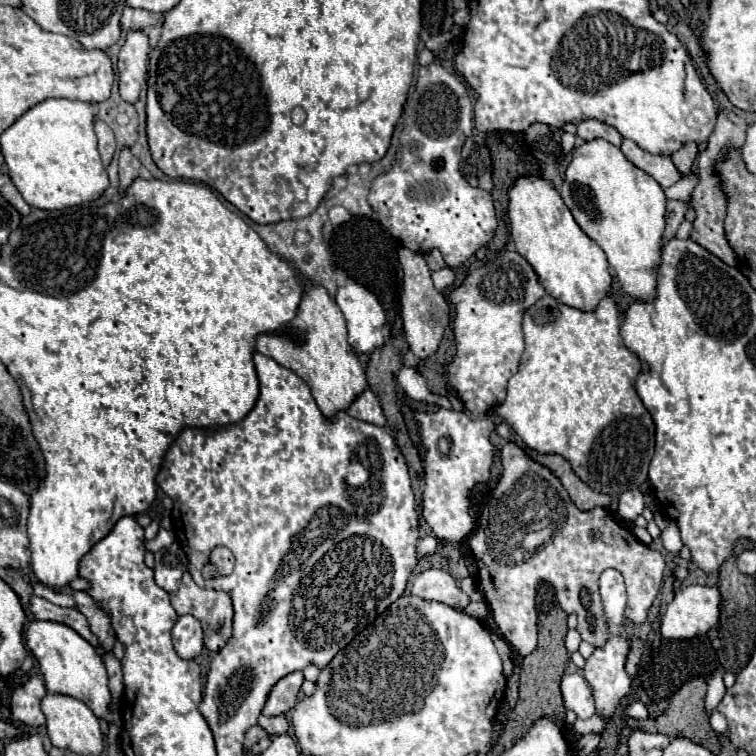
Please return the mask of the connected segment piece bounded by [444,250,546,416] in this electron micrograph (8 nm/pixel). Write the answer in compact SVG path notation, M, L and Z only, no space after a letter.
M502 252L494 264L484 264L470 272L464 282L450 292L454 314L456 356L444 366L448 388L456 392L460 402L474 416L486 414L506 398L506 384L518 372L522 340L522 316L536 300L546 294L538 274L518 252Z

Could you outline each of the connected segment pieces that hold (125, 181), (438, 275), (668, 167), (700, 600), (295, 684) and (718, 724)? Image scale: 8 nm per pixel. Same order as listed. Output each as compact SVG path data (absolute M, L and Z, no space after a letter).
M124 148L120 152L120 186L122 186L122 194L126 194L128 186L138 178L138 168L140 168L140 160L132 156L132 152L128 148Z
M440 268L436 272L432 272L432 280L434 280L434 286L444 292L448 286L452 286L454 282L454 272L450 268Z
M622 140L620 150L624 152L624 156L638 166L640 170L652 174L652 178L666 190L672 184L678 182L680 172L678 168L672 164L670 156L662 156L662 154L650 154L646 150L642 150L634 140Z
M686 586L676 592L660 618L660 636L668 640L694 638L716 626L720 592L716 586Z
M292 672L288 676L280 678L268 692L262 714L264 716L280 716L280 714L286 714L288 710L292 710L296 706L296 698L298 698L302 680L304 680L302 672Z
M718 710L712 712L712 716L710 716L710 726L712 726L712 730L714 730L716 734L726 734L726 732L728 732L728 728L726 728L726 718L724 718L724 714L720 714Z

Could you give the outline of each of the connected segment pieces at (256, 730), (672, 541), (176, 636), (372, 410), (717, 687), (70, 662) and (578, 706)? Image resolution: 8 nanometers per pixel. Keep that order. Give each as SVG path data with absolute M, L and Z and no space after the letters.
M252 726L252 728L246 732L246 738L244 738L244 752L250 754L250 748L252 748L260 738L264 738L264 736L266 736L266 732L264 732L260 726Z
M670 522L670 526L662 532L662 546L674 554L680 552L682 548L682 538L680 538L680 530L676 526L676 522Z
M180 616L172 628L174 650L180 658L196 658L202 652L202 626L194 616Z
M370 388L364 390L364 392L352 402L352 406L348 408L348 414L350 414L352 418L356 418L356 420L370 422L370 424L376 424L376 426L384 426L384 424L386 424L382 406L380 406L376 394L374 394Z
M716 670L708 680L708 694L706 694L708 714L718 706L718 702L724 696L724 690L726 690L726 686L724 686L724 680L722 680L722 670Z
M32 622L26 628L26 646L38 662L38 672L44 678L46 690L50 694L66 694L84 702L100 720L120 726L120 714L110 708L112 694L108 688L108 674L102 658L82 636L72 628L58 622Z
M578 672L566 674L562 678L562 698L564 706L568 710L574 710L578 718L590 718L596 712L592 688L586 682L586 678Z

